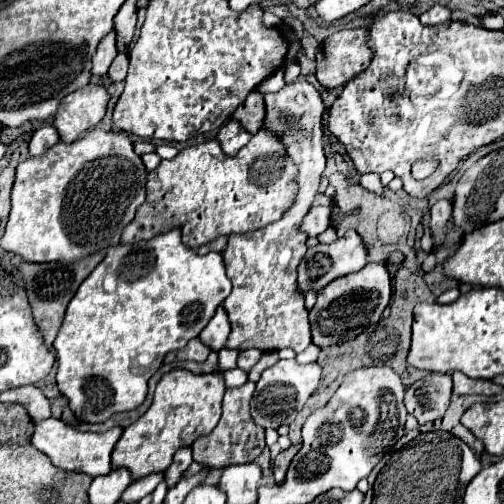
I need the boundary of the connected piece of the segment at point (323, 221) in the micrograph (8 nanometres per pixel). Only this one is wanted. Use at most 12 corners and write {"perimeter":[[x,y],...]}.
{"perimeter":[[314,206],[300,230],[318,236],[330,226],[330,208]]}

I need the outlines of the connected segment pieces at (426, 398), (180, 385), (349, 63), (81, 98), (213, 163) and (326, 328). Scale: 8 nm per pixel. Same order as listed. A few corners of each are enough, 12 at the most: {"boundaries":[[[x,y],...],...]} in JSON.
{"boundaries":[[[428,374],[406,390],[418,424],[442,418],[452,396],[450,374]],[[172,370],[112,468],[164,472],[222,416],[220,372]],[[370,26],[318,46],[316,78],[344,86],[368,68]],[[88,84],[62,98],[52,124],[74,142],[104,118],[110,94]],[[260,130],[148,172],[122,242],[182,228],[190,248],[260,230],[296,198],[298,166]],[[386,264],[320,290],[312,342],[324,348],[378,324],[390,302]]]}

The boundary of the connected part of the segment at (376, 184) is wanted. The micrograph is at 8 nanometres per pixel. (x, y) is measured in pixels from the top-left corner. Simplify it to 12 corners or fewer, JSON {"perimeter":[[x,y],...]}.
{"perimeter":[[378,174],[360,176],[360,186],[384,198],[386,188],[380,184]]}

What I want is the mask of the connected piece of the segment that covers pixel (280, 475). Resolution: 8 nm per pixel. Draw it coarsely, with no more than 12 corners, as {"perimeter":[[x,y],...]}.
{"perimeter":[[292,444],[274,460],[274,478],[284,482],[286,470],[300,446]]}

